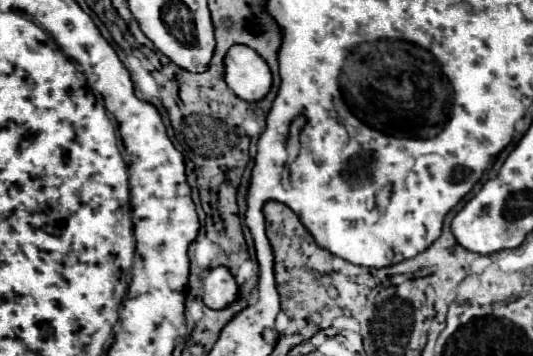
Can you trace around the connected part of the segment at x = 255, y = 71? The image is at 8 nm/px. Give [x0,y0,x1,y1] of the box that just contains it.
[225,44,273,102]

